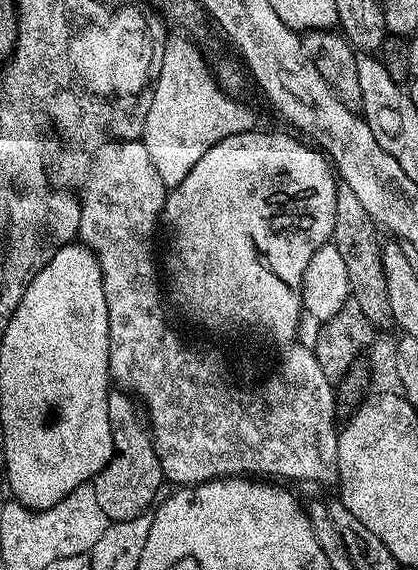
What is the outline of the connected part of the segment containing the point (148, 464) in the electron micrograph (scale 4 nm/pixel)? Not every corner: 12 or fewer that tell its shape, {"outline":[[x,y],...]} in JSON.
{"outline":[[113,415],[113,457],[91,482],[110,522],[150,512],[163,486],[144,420]]}

